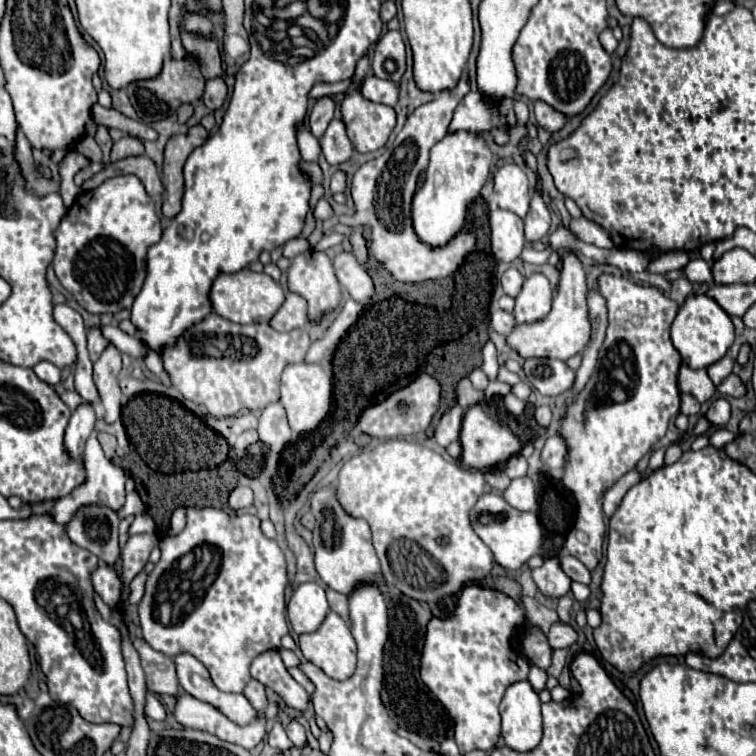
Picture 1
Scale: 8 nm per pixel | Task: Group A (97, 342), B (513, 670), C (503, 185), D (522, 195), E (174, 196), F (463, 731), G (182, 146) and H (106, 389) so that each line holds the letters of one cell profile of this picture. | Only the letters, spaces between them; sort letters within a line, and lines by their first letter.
A
B F
C D
E G
H

